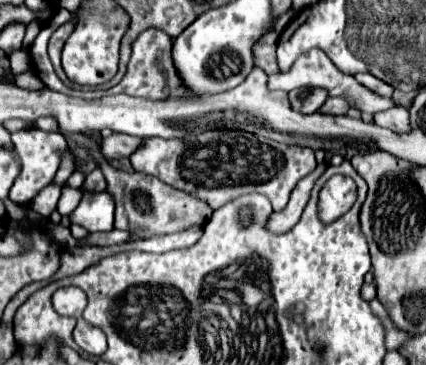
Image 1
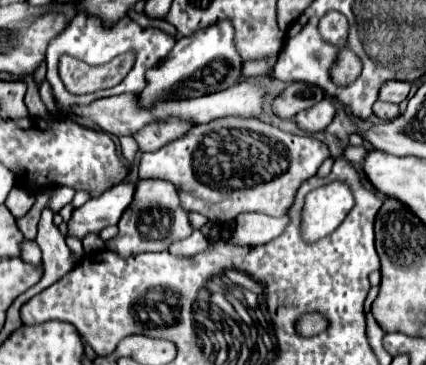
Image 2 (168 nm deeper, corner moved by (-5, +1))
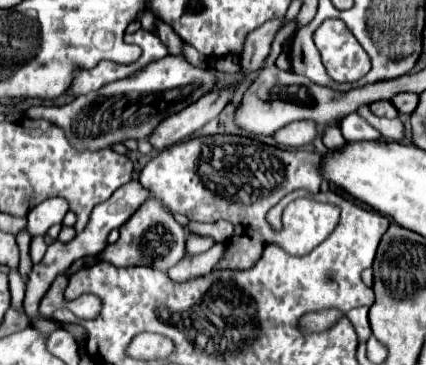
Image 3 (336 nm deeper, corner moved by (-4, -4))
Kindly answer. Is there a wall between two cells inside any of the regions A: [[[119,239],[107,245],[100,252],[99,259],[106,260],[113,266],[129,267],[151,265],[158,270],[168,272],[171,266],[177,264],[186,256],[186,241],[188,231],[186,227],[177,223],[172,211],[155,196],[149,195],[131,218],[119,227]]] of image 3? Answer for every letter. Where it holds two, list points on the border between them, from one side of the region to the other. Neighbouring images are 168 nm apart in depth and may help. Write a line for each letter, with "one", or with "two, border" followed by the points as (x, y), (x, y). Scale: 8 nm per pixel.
A: one

